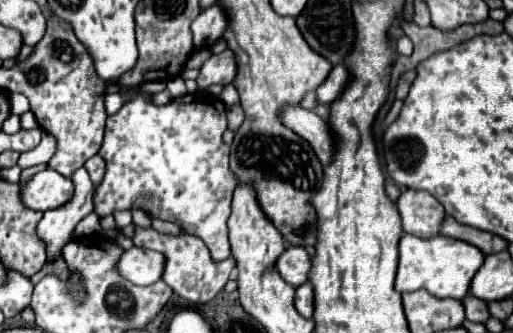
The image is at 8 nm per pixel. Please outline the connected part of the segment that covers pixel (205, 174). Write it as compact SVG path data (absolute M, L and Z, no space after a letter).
M123 87L123 95L133 95L119 113L107 117L105 141L99 155L107 161L107 173L103 183L95 189L95 213L111 215L119 209L141 207L145 213L163 221L181 223L179 227L203 239L211 251L213 261L223 261L231 255L227 239L227 219L231 215L231 199L237 187L237 179L229 171L229 145L223 143L223 131L227 129L225 103L211 93L193 93L173 99L163 107L155 107L149 101L149 93Z

